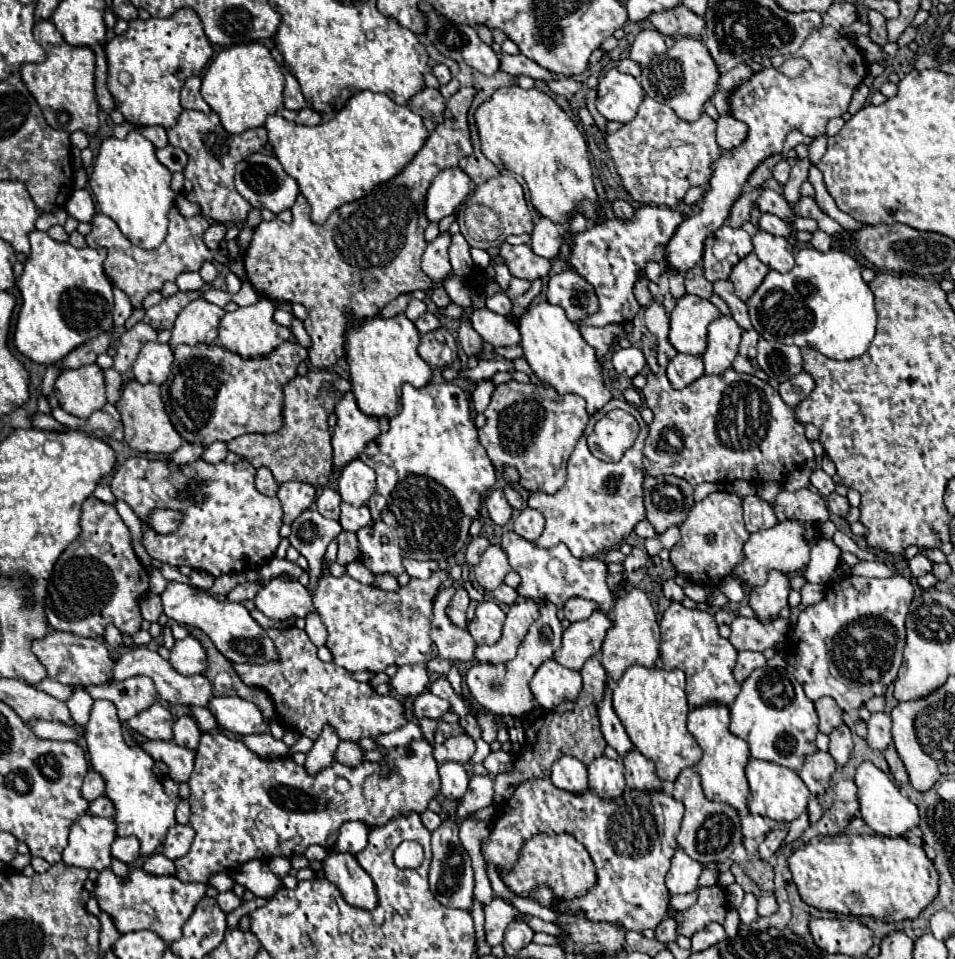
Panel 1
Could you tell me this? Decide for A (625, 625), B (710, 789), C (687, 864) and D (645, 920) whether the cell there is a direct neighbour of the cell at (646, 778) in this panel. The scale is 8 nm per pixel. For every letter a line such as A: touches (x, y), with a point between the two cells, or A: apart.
A: apart
B: apart
C: apart
D: touches (644, 791)

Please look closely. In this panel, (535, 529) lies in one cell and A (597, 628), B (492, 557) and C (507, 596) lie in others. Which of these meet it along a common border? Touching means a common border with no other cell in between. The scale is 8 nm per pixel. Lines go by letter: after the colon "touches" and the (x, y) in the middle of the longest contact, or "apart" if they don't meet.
A: apart
B: apart
C: apart

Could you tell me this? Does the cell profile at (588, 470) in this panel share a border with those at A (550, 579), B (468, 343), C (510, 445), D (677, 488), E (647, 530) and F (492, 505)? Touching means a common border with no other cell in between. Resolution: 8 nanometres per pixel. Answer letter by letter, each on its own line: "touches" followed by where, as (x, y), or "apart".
A: touches (567, 549)
B: apart
C: touches (566, 464)
D: touches (643, 497)
E: touches (637, 523)
F: apart

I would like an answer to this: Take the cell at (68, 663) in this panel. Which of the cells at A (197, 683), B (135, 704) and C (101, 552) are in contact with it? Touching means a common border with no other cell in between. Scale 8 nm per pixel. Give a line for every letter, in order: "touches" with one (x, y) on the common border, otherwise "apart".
A: touches (112, 669)
B: touches (98, 685)
C: touches (77, 634)

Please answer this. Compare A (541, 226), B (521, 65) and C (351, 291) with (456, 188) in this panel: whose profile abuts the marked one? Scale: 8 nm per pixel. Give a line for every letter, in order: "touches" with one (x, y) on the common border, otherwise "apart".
A: apart
B: apart
C: touches (427, 190)

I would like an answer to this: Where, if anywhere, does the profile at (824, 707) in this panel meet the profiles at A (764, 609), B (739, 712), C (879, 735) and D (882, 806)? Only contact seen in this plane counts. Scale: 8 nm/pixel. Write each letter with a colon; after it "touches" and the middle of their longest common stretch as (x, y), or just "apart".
A: apart
B: touches (817, 717)
C: apart
D: apart

